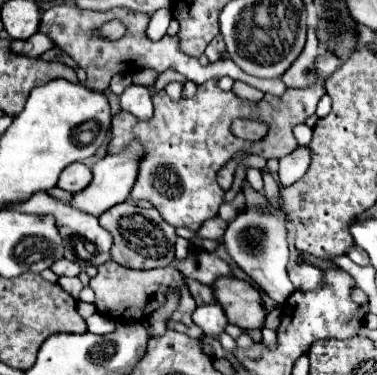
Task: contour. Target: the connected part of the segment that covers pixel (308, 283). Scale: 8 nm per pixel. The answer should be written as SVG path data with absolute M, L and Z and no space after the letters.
M300 264L300 266L290 268L288 276L298 290L314 290L322 280L322 270L310 264Z

